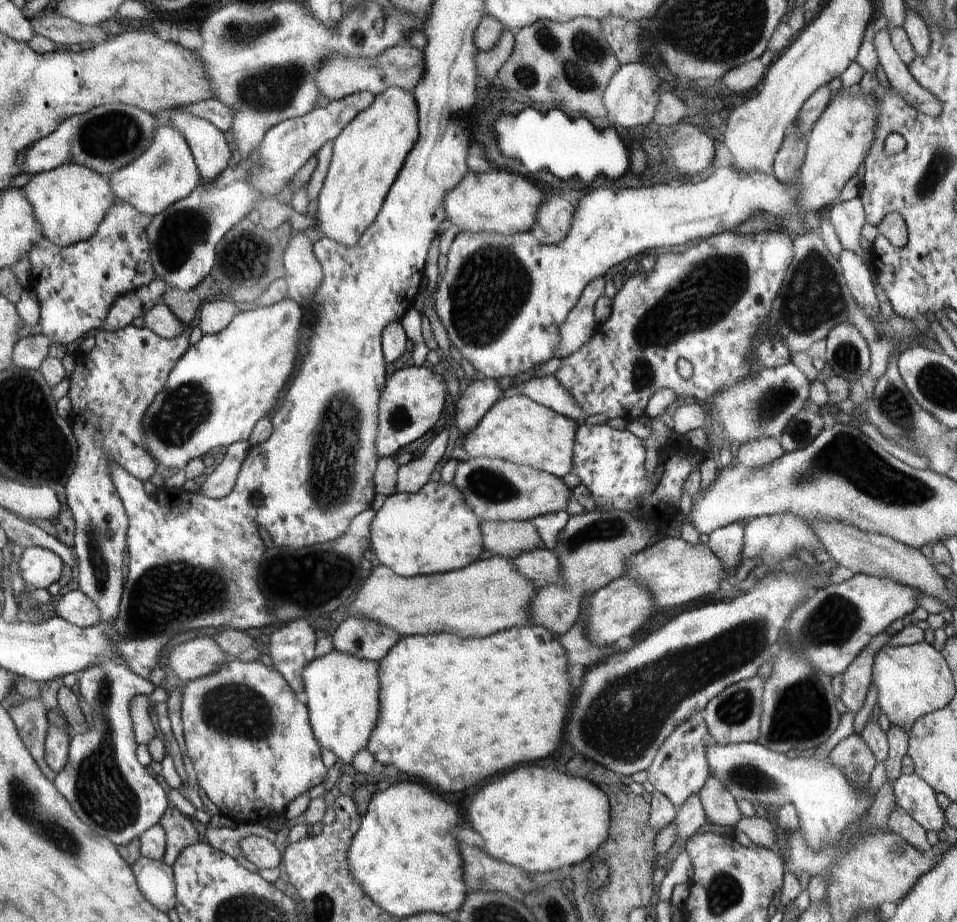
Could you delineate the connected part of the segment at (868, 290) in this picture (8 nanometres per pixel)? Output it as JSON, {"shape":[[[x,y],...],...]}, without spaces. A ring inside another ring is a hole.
{"shape":[[[842,249],[837,259],[854,302],[867,317],[878,315],[879,307],[874,293],[872,271],[867,264],[864,264],[864,261],[857,254],[846,249]]]}

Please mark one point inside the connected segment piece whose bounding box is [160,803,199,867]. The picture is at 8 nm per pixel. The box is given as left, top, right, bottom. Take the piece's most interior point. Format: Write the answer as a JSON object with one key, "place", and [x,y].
{"place":[180,831]}

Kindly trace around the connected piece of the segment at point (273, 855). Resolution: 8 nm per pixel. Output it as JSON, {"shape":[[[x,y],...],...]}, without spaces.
{"shape":[[[257,835],[244,837],[240,841],[241,851],[247,861],[258,868],[276,868],[282,862],[282,854],[273,842]]]}

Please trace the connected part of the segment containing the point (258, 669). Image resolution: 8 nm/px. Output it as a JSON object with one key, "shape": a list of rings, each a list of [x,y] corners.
{"shape":[[[230,659],[222,665],[218,672],[210,673],[208,676],[187,682],[184,684],[181,698],[181,717],[183,724],[183,735],[187,748],[187,755],[192,759],[199,786],[207,794],[208,798],[216,804],[219,814],[239,823],[261,823],[262,820],[280,817],[286,812],[287,806],[310,788],[325,782],[327,768],[320,755],[321,744],[314,736],[310,721],[309,712],[302,696],[297,695],[286,679],[276,670],[267,667],[261,661],[246,663],[238,659]]]}

